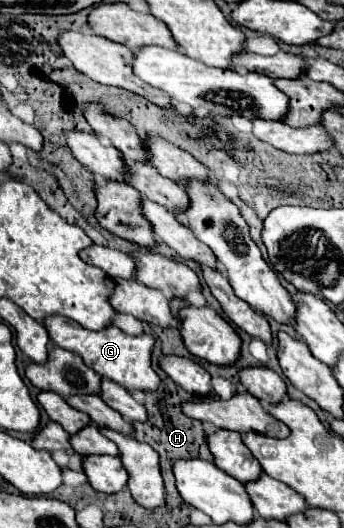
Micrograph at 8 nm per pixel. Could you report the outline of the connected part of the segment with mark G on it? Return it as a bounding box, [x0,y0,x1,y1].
[45,315,159,389]

